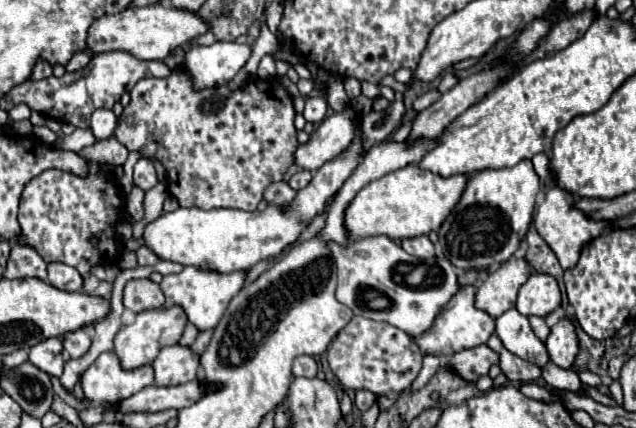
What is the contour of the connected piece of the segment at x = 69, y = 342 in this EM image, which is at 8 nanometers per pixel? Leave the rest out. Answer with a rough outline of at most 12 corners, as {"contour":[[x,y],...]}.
{"contour":[[87,330],[67,332],[63,348],[67,358],[83,358],[91,348]]}

